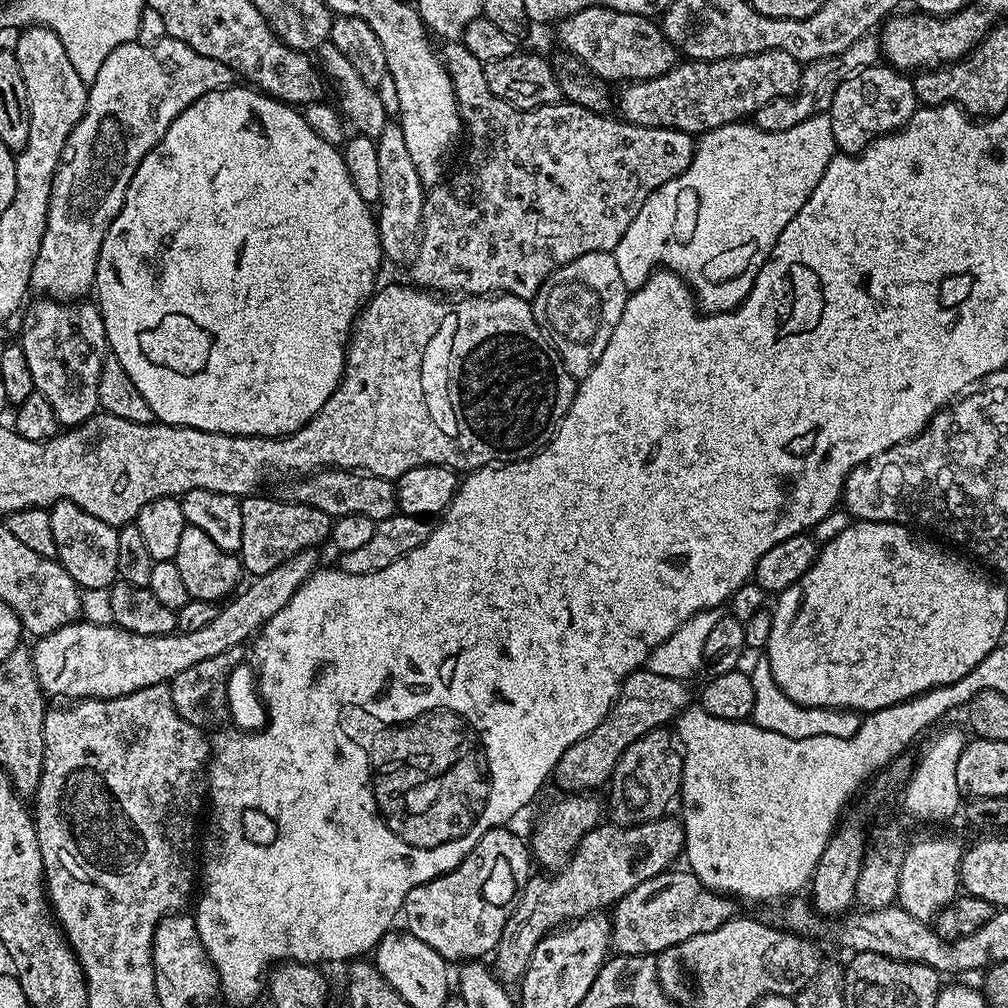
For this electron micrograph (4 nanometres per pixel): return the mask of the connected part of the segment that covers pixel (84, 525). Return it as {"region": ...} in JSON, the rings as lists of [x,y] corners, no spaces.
{"region":[[[59,500],[50,508],[50,530],[54,530],[55,559],[81,588],[109,589],[118,577],[118,531],[113,525],[86,514],[82,506]]]}

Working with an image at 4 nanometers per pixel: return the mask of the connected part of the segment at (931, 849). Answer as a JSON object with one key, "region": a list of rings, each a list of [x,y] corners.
{"region":[[[928,836],[917,844],[909,843],[898,874],[896,899],[899,907],[918,920],[935,921],[955,901],[961,891],[960,857],[962,847],[952,836]]]}

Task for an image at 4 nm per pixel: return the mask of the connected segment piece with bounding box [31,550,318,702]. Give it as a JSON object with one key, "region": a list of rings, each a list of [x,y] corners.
{"region":[[[312,550],[299,552],[293,560],[274,566],[270,574],[255,577],[252,585],[229,599],[223,605],[225,608],[221,607],[213,621],[202,626],[202,630],[177,631],[171,636],[147,636],[112,624],[77,622],[39,637],[31,654],[40,688],[49,697],[65,696],[65,701],[75,702],[109,700],[134,694],[146,686],[168,684],[182,674],[182,670],[190,670],[190,666],[206,662],[206,658],[214,658],[214,654],[241,647],[245,643],[243,640],[251,641],[263,629],[264,623],[274,618],[274,614],[294,598],[305,580],[317,571],[316,555]]]}

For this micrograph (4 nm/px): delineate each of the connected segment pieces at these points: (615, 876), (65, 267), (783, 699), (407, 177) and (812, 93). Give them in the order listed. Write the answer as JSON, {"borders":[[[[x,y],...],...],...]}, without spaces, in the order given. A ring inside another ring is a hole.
{"borders":[[[[665,814],[659,820],[651,820],[645,824],[614,824],[611,822],[601,823],[590,829],[582,839],[580,845],[572,853],[571,860],[559,869],[555,874],[540,874],[544,876],[531,875],[527,886],[521,892],[517,900],[516,908],[512,911],[510,918],[503,927],[502,936],[493,955],[492,968],[497,979],[501,983],[519,983],[525,974],[532,954],[544,936],[557,931],[561,926],[569,922],[575,922],[584,916],[591,916],[597,911],[599,904],[615,905],[634,886],[642,886],[650,878],[669,871],[676,859],[681,859],[684,850],[684,825],[675,815]]],[[[165,38],[154,46],[133,42],[110,50],[106,62],[102,62],[102,70],[98,70],[92,80],[86,110],[66,142],[52,183],[46,230],[42,234],[42,246],[38,246],[38,258],[34,258],[30,274],[30,288],[37,297],[76,302],[87,297],[84,296],[87,292],[89,295],[93,291],[98,254],[102,250],[106,230],[110,230],[110,222],[114,222],[118,210],[122,210],[126,190],[142,158],[146,158],[148,151],[159,144],[182,110],[207,92],[229,87],[233,80],[234,73],[230,66],[214,58],[206,58],[198,54],[198,50],[171,38]]],[[[760,658],[760,661],[753,668],[750,668],[750,675],[754,682],[754,710],[750,720],[762,730],[774,730],[774,734],[786,734],[786,738],[794,738],[795,740],[798,738],[818,738],[819,736],[850,740],[854,734],[858,734],[862,719],[861,713],[849,712],[843,708],[811,708],[794,702],[786,693],[781,691],[778,682],[774,682],[774,674],[770,670],[768,659]]],[[[389,122],[376,139],[378,150],[378,167],[382,174],[382,194],[378,205],[378,227],[380,229],[380,248],[385,257],[396,264],[407,265],[416,256],[416,245],[420,243],[420,227],[422,226],[422,210],[426,189],[422,178],[418,178],[418,170],[414,170],[414,161],[410,158],[410,150],[406,147],[406,137],[402,135],[399,123]]],[[[869,34],[858,38],[854,46],[844,56],[831,56],[814,60],[803,65],[800,73],[800,88],[794,95],[782,98],[774,98],[766,102],[754,114],[756,127],[763,132],[781,132],[790,130],[790,126],[798,126],[798,122],[806,122],[811,116],[823,116],[831,108],[834,102],[834,94],[838,94],[838,86],[844,81],[849,73],[858,72],[861,68],[870,68],[879,65],[882,60],[882,40],[879,35]],[[848,60],[848,68],[844,62]]]]}

